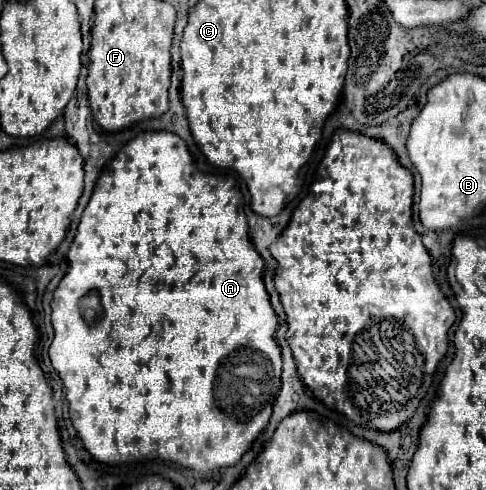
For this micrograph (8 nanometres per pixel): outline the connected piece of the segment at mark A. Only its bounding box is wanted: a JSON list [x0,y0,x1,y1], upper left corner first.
[49,131,281,473]

